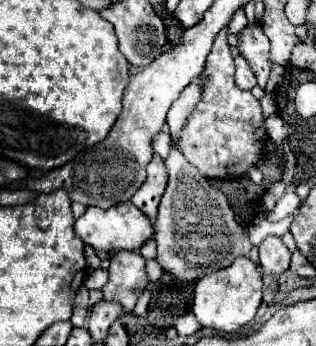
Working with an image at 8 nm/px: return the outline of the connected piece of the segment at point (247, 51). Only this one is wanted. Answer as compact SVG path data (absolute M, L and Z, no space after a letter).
M245 26L239 32L239 52L247 58L249 66L253 68L257 76L257 84L265 88L271 70L271 60L269 60L269 40L259 26L255 28Z

